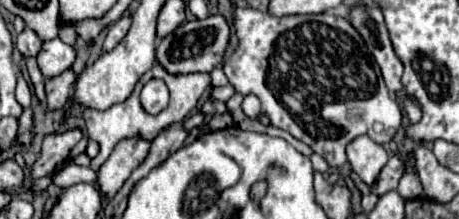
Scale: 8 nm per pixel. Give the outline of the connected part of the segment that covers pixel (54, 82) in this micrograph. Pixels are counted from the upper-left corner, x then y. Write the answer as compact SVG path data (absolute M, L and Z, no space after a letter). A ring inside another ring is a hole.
M65 70L63 74L55 76L55 78L49 78L45 82L45 92L47 92L47 106L51 110L55 108L61 108L67 98L69 98L69 92L75 84L75 72L73 70Z

